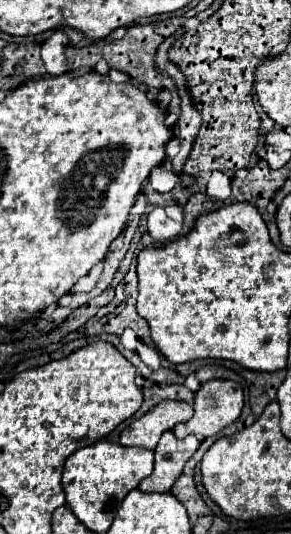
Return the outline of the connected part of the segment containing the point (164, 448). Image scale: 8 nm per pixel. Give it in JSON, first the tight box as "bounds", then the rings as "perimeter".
{"bounds":[141,432,201,492],"perimeter":[[[163,432],[157,448],[155,448],[155,468],[153,474],[147,476],[141,484],[141,492],[169,492],[171,486],[181,476],[183,466],[193,456],[197,446],[201,444],[201,438],[197,436],[185,436],[175,438],[173,432]]]}

